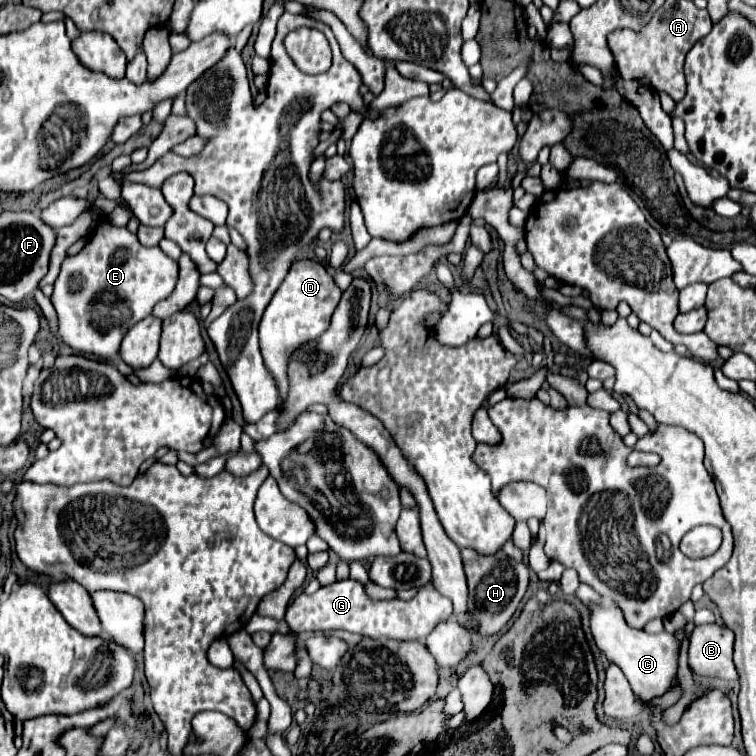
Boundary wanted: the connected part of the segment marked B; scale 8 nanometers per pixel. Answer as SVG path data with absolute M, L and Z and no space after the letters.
M718 623L696 625L688 645L688 665L702 677L736 681L738 673L732 663L734 633Z

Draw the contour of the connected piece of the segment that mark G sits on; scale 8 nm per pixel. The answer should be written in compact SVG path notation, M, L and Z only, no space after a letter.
M354 579L336 581L332 585L320 587L314 595L298 595L286 609L286 621L296 631L332 631L344 629L364 637L384 637L400 641L424 641L426 635L452 615L452 601L442 597L432 585L426 585L410 601L390 599L390 601L370 601L364 595L364 585Z

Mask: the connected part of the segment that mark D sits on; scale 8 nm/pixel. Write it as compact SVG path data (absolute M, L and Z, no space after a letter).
M300 259L294 261L286 279L274 293L272 303L266 307L264 317L260 321L260 349L266 367L272 371L272 375L278 381L282 399L286 397L286 389L288 389L288 379L286 379L288 355L300 343L316 339L328 329L330 307L334 309L338 305L338 299L340 299L340 289L334 285L332 275L328 275L320 263L312 259Z

